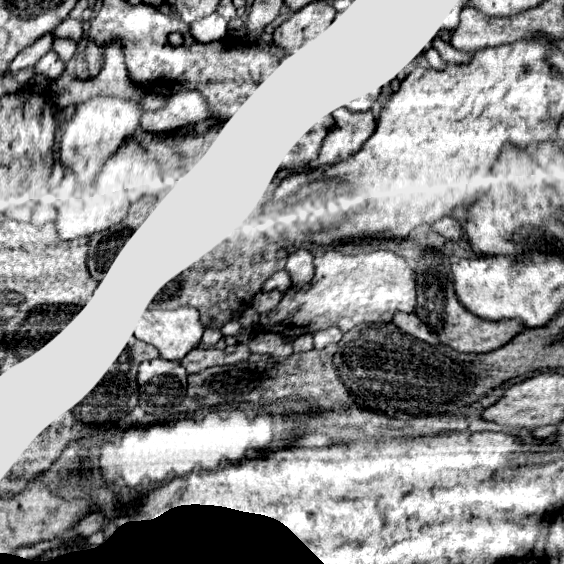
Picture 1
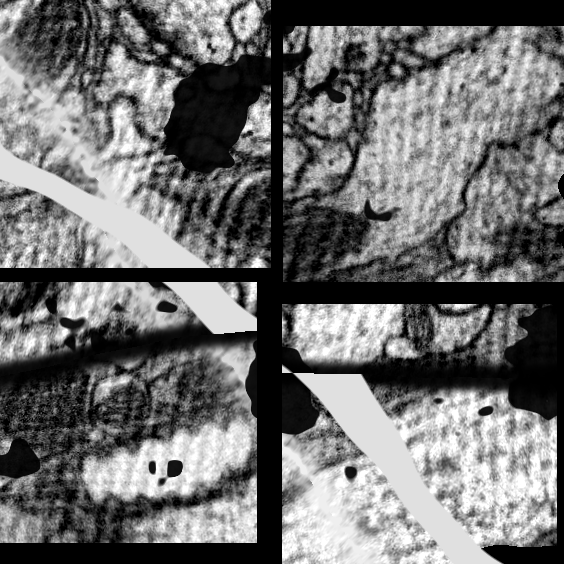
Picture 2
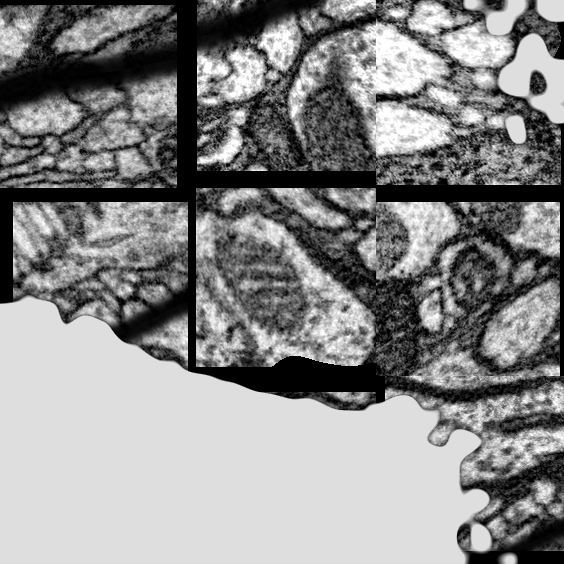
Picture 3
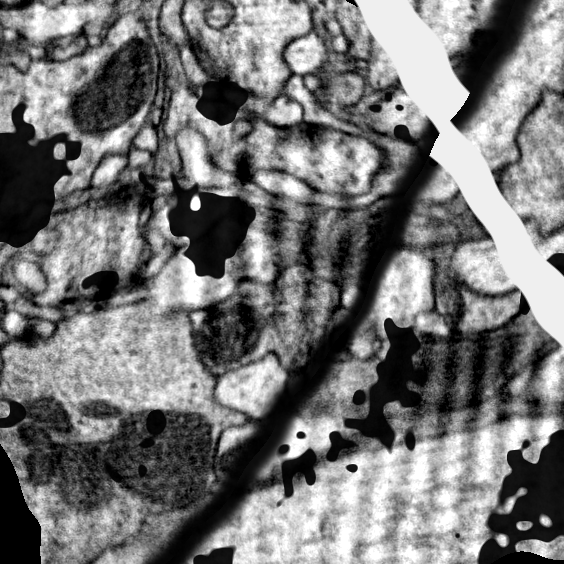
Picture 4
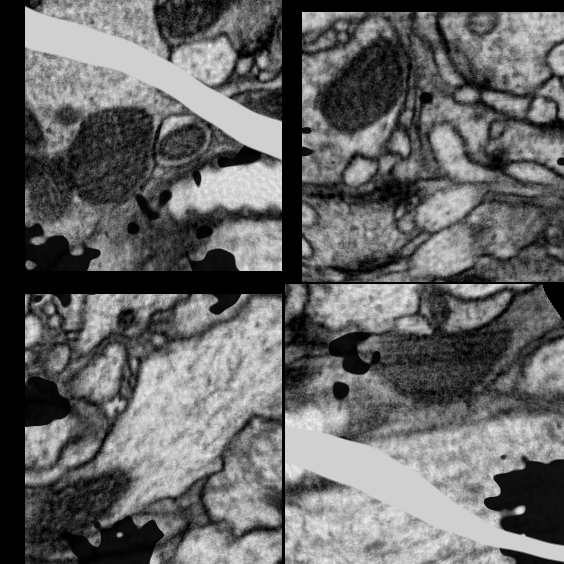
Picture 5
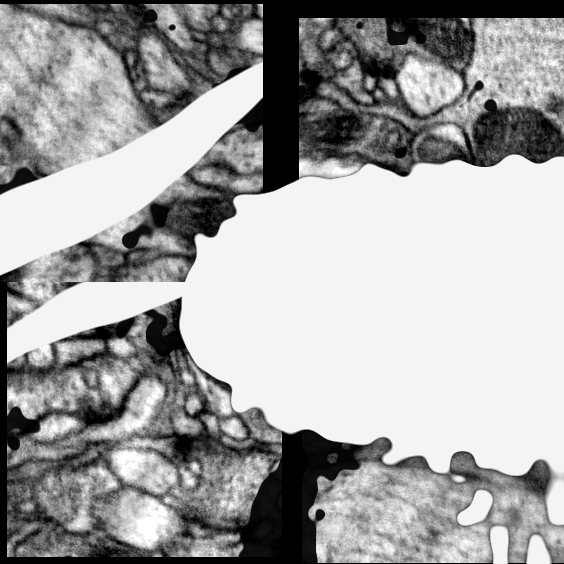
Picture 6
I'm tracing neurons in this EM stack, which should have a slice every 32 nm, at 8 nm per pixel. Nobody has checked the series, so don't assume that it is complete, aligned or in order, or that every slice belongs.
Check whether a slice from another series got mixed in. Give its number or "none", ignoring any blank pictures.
3

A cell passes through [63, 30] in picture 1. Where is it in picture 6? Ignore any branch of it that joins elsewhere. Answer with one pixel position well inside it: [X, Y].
[194, 404]

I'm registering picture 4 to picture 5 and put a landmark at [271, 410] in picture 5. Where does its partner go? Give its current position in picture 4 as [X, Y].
[563, 85]

